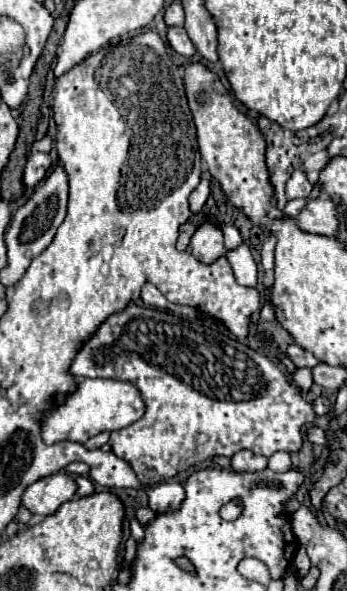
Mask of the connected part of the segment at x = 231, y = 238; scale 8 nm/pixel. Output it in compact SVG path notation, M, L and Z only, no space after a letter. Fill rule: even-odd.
M223 223L223 225L221 225L221 231L223 231L223 237L225 237L226 249L233 249L235 245L239 245L239 243L243 241L241 235L239 235L239 231L237 231L233 225Z

